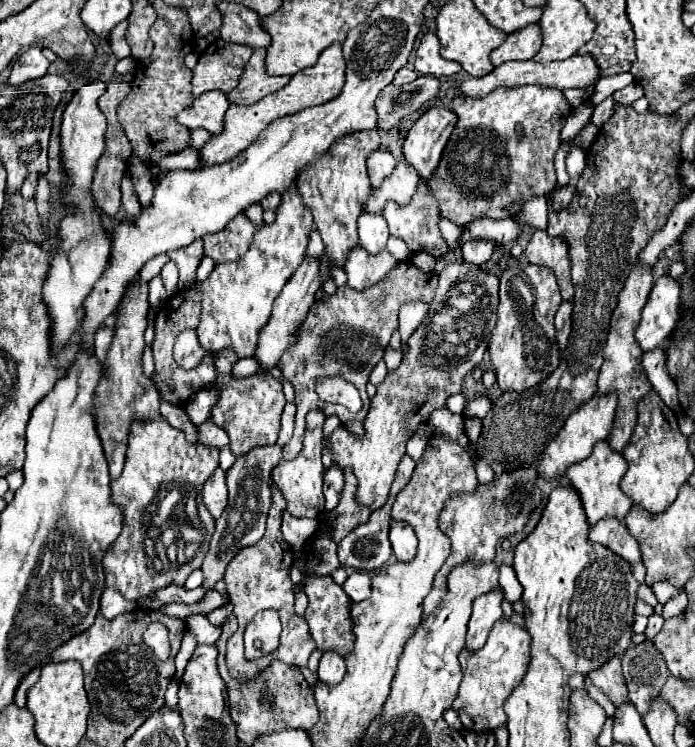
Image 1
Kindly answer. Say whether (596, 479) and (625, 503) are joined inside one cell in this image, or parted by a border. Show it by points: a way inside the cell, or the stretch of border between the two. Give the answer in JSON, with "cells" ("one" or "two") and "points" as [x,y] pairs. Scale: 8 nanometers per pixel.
{"cells":"one","points":[[599,496],[622,499]]}

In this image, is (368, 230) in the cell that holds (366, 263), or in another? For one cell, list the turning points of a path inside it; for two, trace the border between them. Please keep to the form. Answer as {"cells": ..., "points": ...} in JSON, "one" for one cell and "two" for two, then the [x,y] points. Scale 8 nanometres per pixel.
{"cells":"two","points":[[358,245],[362,246],[365,250],[367,250],[369,254],[374,255],[386,249]]}

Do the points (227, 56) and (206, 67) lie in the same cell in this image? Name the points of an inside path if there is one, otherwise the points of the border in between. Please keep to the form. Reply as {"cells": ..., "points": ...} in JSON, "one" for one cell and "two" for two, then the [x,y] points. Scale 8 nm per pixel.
{"cells":"one","points":[[216,67]]}

